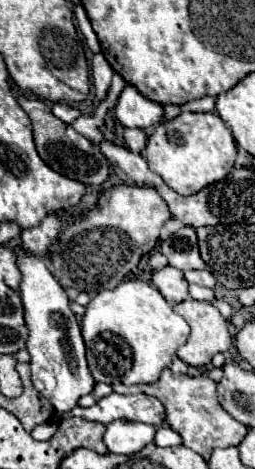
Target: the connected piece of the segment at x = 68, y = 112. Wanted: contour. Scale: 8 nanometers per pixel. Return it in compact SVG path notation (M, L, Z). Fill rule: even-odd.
M55 104L55 106L53 106L53 114L55 114L61 122L65 122L65 124L73 124L73 122L81 116L79 110L75 110L75 108L67 106L67 104Z

